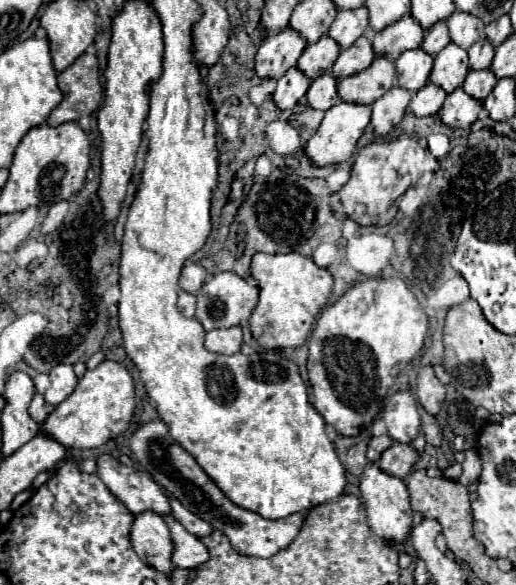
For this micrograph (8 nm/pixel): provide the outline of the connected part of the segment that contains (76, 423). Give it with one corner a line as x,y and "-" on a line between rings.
101,362
95,370
87,370
77,382
71,396
67,396
41,426
41,434
63,444
65,448
97,448
113,436
127,430
135,412
135,388
133,378
125,366
117,362

